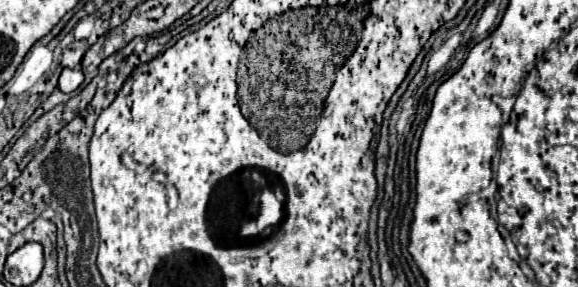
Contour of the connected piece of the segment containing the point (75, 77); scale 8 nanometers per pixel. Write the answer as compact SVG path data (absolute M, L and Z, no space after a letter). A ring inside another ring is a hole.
M64 68L62 74L60 74L58 88L60 88L62 92L74 92L82 82L84 82L82 70L78 70L78 68L74 68L74 70L72 70L72 68Z

